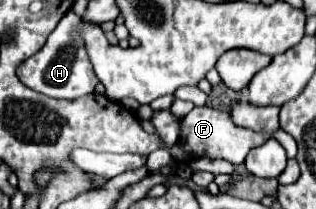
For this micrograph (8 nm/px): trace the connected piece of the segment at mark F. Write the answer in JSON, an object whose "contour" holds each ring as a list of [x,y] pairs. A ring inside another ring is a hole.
{"contour":[[[193,108],[181,122],[181,140],[179,140],[179,146],[183,148],[183,152],[187,156],[191,156],[193,152],[193,158],[201,158],[201,156],[207,156],[207,158],[223,158],[223,160],[229,160],[231,164],[243,164],[247,152],[259,144],[263,144],[269,136],[265,132],[255,132],[255,130],[249,130],[249,128],[239,128],[235,124],[231,124],[231,118],[227,116],[227,112],[221,112],[221,110],[215,110],[215,108]]]}

